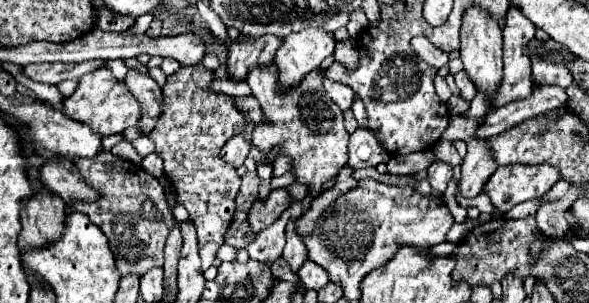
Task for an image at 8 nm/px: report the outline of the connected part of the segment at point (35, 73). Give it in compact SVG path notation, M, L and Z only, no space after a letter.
M93 59L93 61L83 61L83 63L39 63L39 65L25 65L21 71L39 83L51 83L59 85L65 79L79 79L85 73L97 71L105 67L107 61L103 59Z

